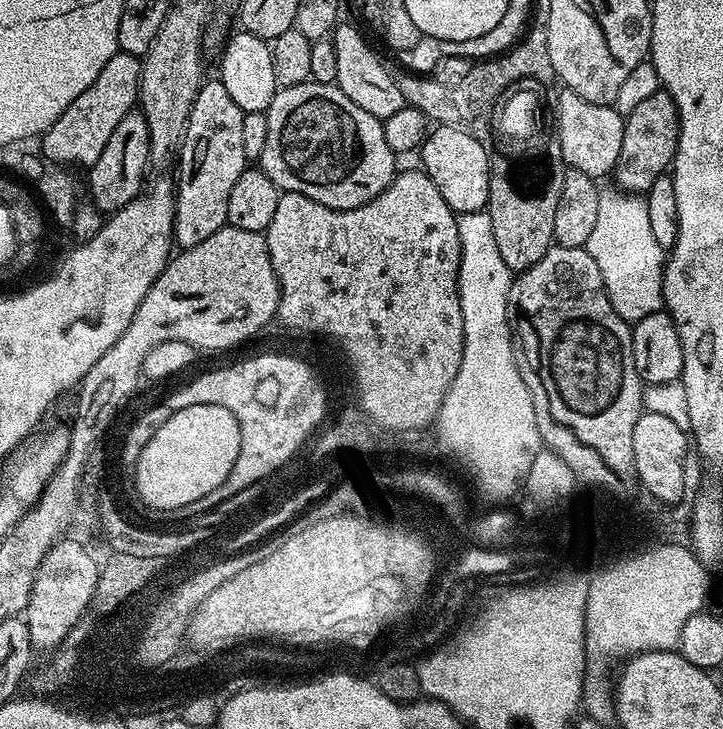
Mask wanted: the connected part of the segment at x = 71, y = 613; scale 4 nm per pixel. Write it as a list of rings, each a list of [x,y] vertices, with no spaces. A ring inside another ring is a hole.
[[[68,539],[57,540],[42,558],[36,568],[28,607],[22,613],[22,619],[28,626],[31,647],[36,650],[60,648],[68,632],[75,627],[76,614],[84,607],[89,592],[98,590],[100,572],[96,569],[95,558],[78,541]]]

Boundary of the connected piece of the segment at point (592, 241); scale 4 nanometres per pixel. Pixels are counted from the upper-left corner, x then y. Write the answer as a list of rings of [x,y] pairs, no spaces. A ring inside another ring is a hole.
[[[623,190],[616,192],[601,191],[598,202],[598,219],[594,221],[594,230],[587,242],[588,253],[594,262],[598,262],[598,270],[602,270],[604,285],[608,291],[614,310],[622,319],[635,322],[646,318],[646,314],[654,314],[664,308],[662,295],[662,278],[664,277],[665,249],[654,242],[654,233],[650,230],[650,214],[646,214],[646,199],[643,195]]]

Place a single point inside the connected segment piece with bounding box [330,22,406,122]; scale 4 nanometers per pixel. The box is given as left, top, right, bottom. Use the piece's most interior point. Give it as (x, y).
(364, 79)

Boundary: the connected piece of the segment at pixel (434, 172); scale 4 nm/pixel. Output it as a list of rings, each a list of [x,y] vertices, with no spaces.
[[[442,124],[429,131],[418,149],[418,157],[424,163],[421,164],[423,172],[432,179],[434,186],[438,186],[438,194],[446,198],[452,211],[457,214],[479,212],[488,207],[490,155],[484,147],[485,141]]]

